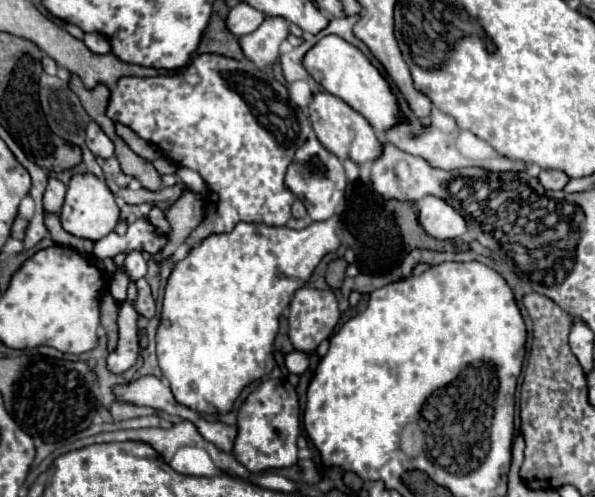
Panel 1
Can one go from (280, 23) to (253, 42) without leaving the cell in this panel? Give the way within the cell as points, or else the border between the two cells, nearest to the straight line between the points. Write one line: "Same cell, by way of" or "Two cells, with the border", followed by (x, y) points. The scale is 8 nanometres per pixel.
Same cell, by way of (267, 29)

